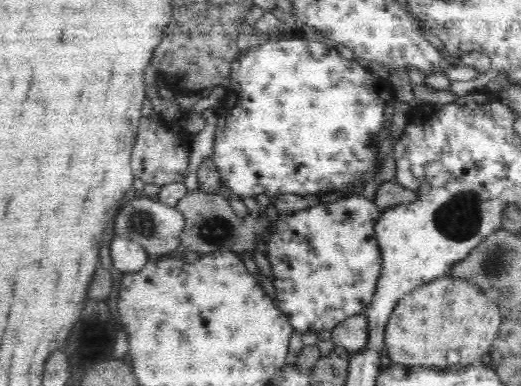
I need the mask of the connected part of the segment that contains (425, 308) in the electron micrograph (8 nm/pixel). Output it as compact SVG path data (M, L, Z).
M444 277L413 289L397 303L386 323L385 349L394 364L458 370L489 353L501 323L499 308L488 294L464 279Z

